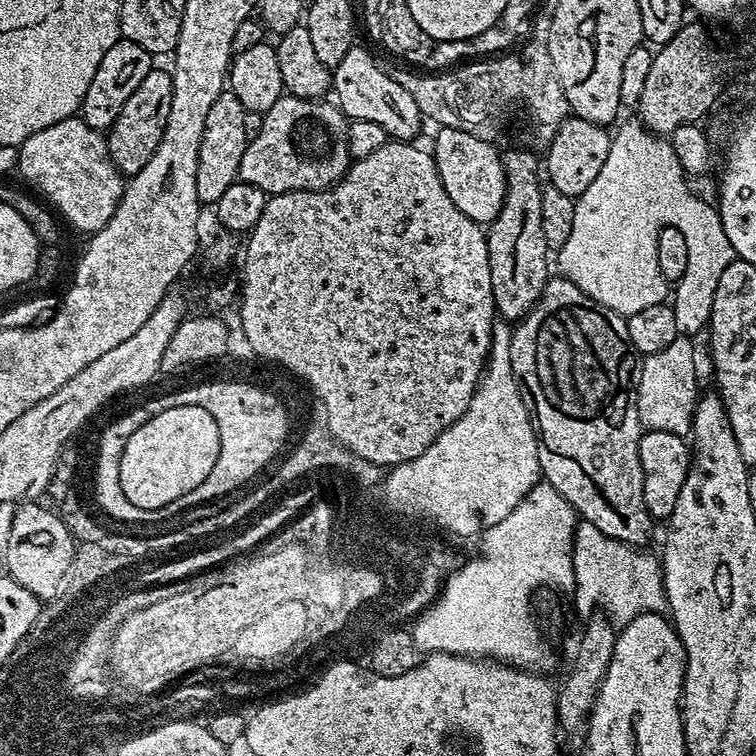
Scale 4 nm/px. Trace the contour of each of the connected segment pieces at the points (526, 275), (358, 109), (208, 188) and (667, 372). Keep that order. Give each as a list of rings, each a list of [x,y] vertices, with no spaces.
[[[507,152],[503,153],[502,159],[504,161],[504,176],[508,179],[506,182],[506,194],[502,202],[502,210],[498,214],[498,218],[494,218],[491,224],[487,225],[486,235],[488,238],[488,253],[490,254],[490,286],[494,290],[494,302],[496,303],[496,310],[499,319],[504,322],[519,322],[528,315],[528,312],[538,302],[538,298],[542,294],[542,290],[547,286],[550,279],[550,271],[548,272],[548,256],[550,250],[546,246],[546,238],[542,234],[542,194],[544,188],[542,187],[542,164],[536,161],[536,156],[532,152]]]
[[[354,46],[346,54],[346,58],[342,58],[342,62],[338,62],[336,68],[331,69],[332,87],[331,91],[336,92],[334,97],[335,103],[344,111],[349,121],[361,120],[362,122],[374,122],[378,126],[382,126],[382,130],[386,130],[386,134],[396,142],[412,142],[417,138],[420,132],[420,123],[422,117],[418,110],[418,102],[414,102],[414,98],[410,98],[410,94],[406,94],[406,90],[402,90],[402,86],[398,86],[398,82],[394,82],[391,71],[380,69],[380,64],[360,46]]]
[[[226,90],[210,106],[210,115],[206,118],[206,130],[202,130],[202,146],[198,150],[198,198],[201,205],[214,206],[218,198],[232,184],[235,184],[242,166],[242,154],[246,154],[246,112],[242,102],[232,91]]]
[[[677,335],[670,346],[643,357],[636,380],[638,418],[647,431],[666,430],[666,434],[687,437],[692,427],[692,411],[696,408],[696,352],[687,335]]]

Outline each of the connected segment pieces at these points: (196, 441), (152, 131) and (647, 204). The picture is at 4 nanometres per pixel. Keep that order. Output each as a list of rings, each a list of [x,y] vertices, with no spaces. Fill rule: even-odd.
[[[177,406],[150,416],[126,444],[121,460],[123,493],[135,506],[154,510],[169,507],[175,499],[205,481],[218,462],[219,434],[214,418],[201,406]]]
[[[153,66],[150,74],[142,78],[138,90],[130,94],[126,106],[122,106],[122,114],[107,129],[106,139],[108,142],[108,153],[112,161],[116,163],[116,171],[125,177],[131,178],[150,162],[154,150],[158,150],[158,142],[162,142],[162,130],[166,126],[166,118],[170,114],[170,98],[174,94],[171,71]]]
[[[639,119],[626,121],[612,136],[610,154],[606,154],[606,162],[598,178],[590,182],[582,195],[575,197],[574,226],[570,230],[570,238],[566,238],[566,246],[558,249],[559,275],[574,282],[574,286],[582,289],[594,302],[614,310],[622,317],[633,316],[638,314],[638,310],[646,310],[646,306],[665,303],[667,296],[664,295],[670,284],[662,278],[662,270],[658,270],[658,234],[667,227],[682,230],[690,250],[690,259],[686,274],[682,274],[675,285],[676,326],[684,334],[700,332],[703,328],[705,331],[712,318],[714,290],[718,290],[718,282],[726,266],[730,266],[737,255],[734,246],[730,246],[730,238],[726,238],[726,230],[722,230],[719,211],[713,205],[711,208],[702,197],[695,196],[687,182],[684,167],[678,162],[678,154],[672,149],[671,143],[645,128]]]

